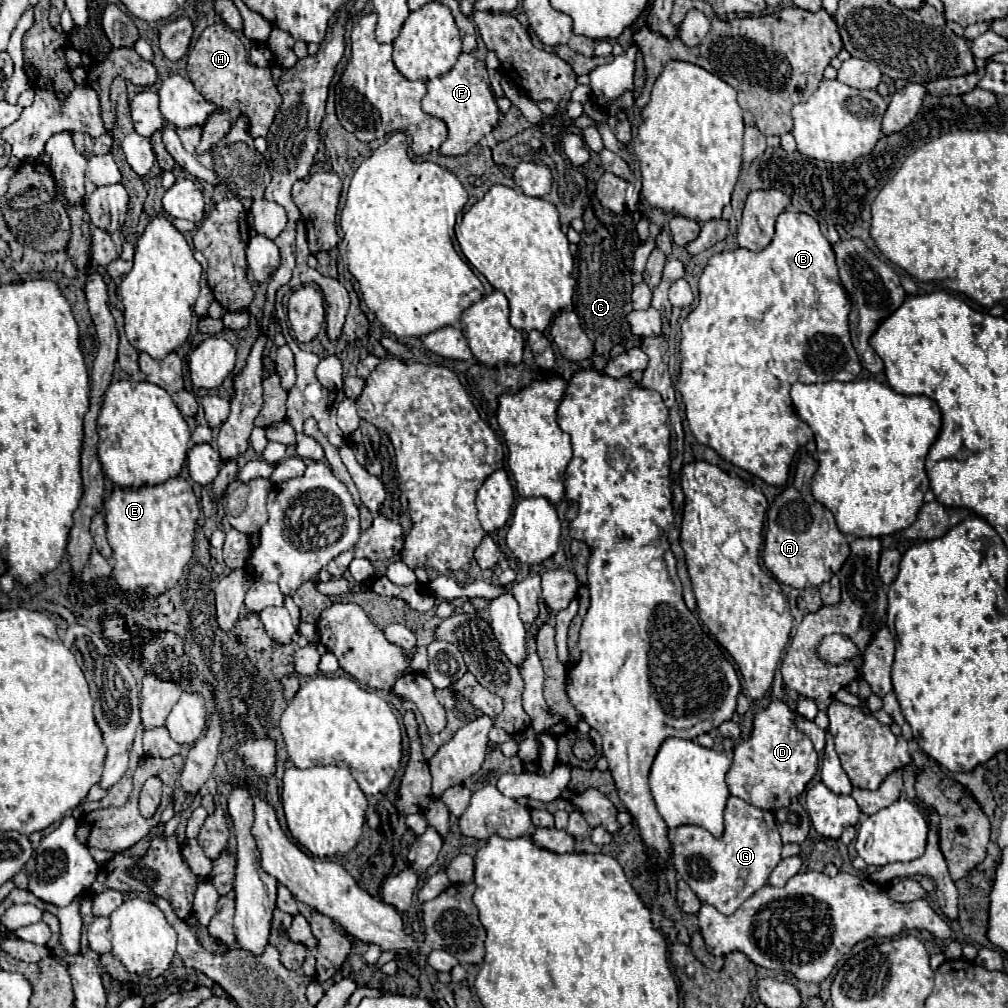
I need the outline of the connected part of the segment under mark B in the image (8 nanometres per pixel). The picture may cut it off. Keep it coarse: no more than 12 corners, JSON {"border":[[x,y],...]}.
{"border":[[783,211],[681,325],[699,443],[785,485],[797,383],[861,373],[833,247]]}

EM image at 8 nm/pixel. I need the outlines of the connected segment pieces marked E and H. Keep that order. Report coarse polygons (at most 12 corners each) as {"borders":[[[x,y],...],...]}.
{"borders":[[[181,477],[115,489],[105,521],[119,587],[149,601],[193,555]],[[213,23],[187,57],[197,91],[223,107],[205,123],[201,155],[239,115],[267,135],[281,105],[271,71],[249,63],[231,29]]]}

